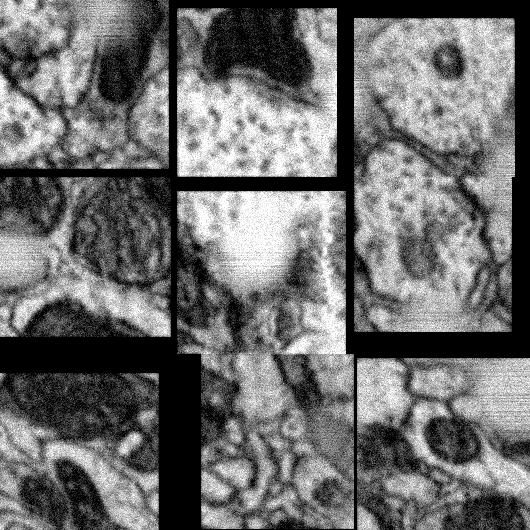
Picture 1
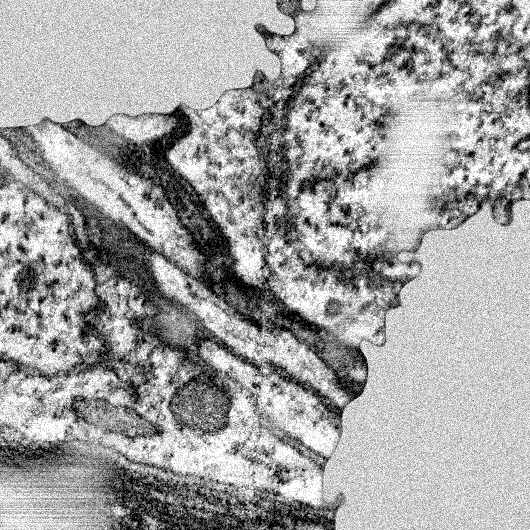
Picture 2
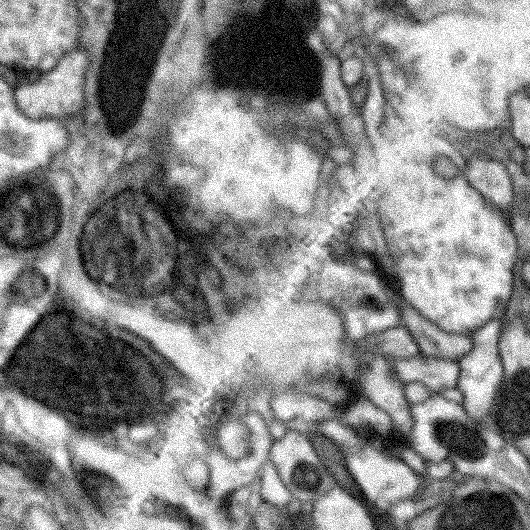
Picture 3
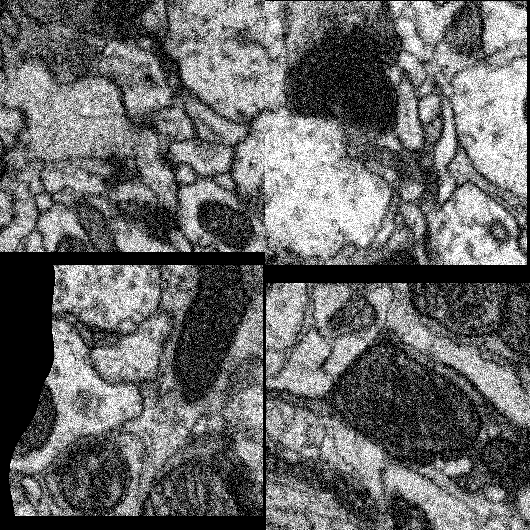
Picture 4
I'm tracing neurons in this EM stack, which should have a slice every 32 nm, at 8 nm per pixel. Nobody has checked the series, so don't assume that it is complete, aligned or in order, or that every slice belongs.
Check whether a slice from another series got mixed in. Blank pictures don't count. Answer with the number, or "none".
2

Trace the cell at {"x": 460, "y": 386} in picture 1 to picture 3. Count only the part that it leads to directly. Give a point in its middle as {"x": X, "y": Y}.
{"x": 436, "y": 374}

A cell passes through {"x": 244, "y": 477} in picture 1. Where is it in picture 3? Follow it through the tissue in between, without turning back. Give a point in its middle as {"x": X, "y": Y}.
{"x": 236, "y": 438}

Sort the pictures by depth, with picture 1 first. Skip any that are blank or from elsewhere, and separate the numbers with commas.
1, 4, 3

